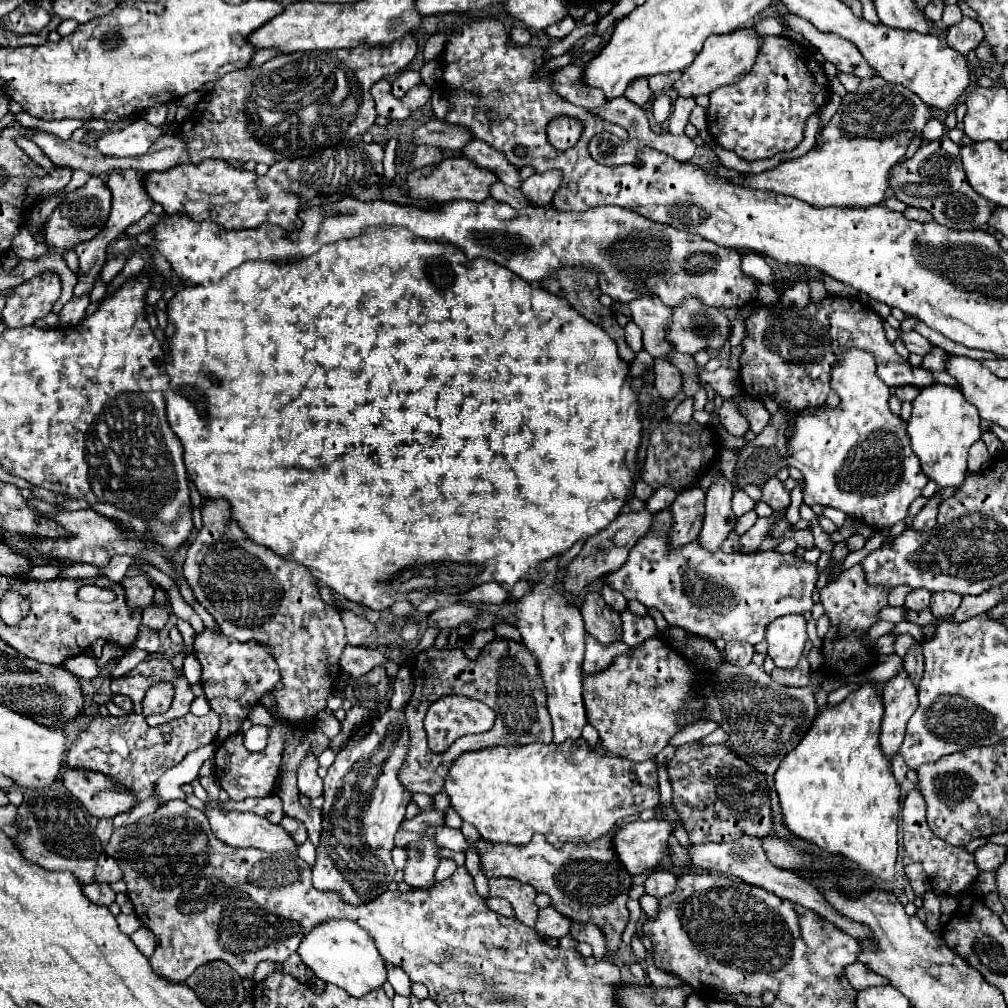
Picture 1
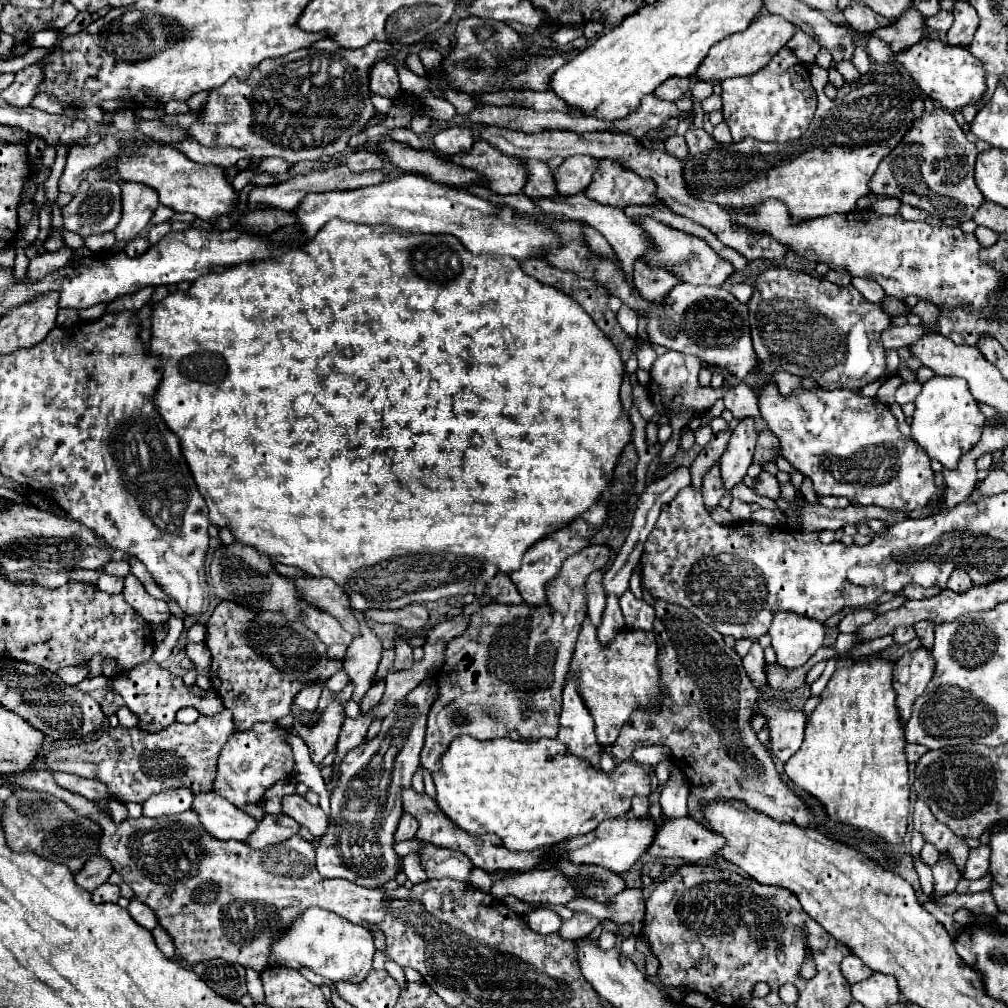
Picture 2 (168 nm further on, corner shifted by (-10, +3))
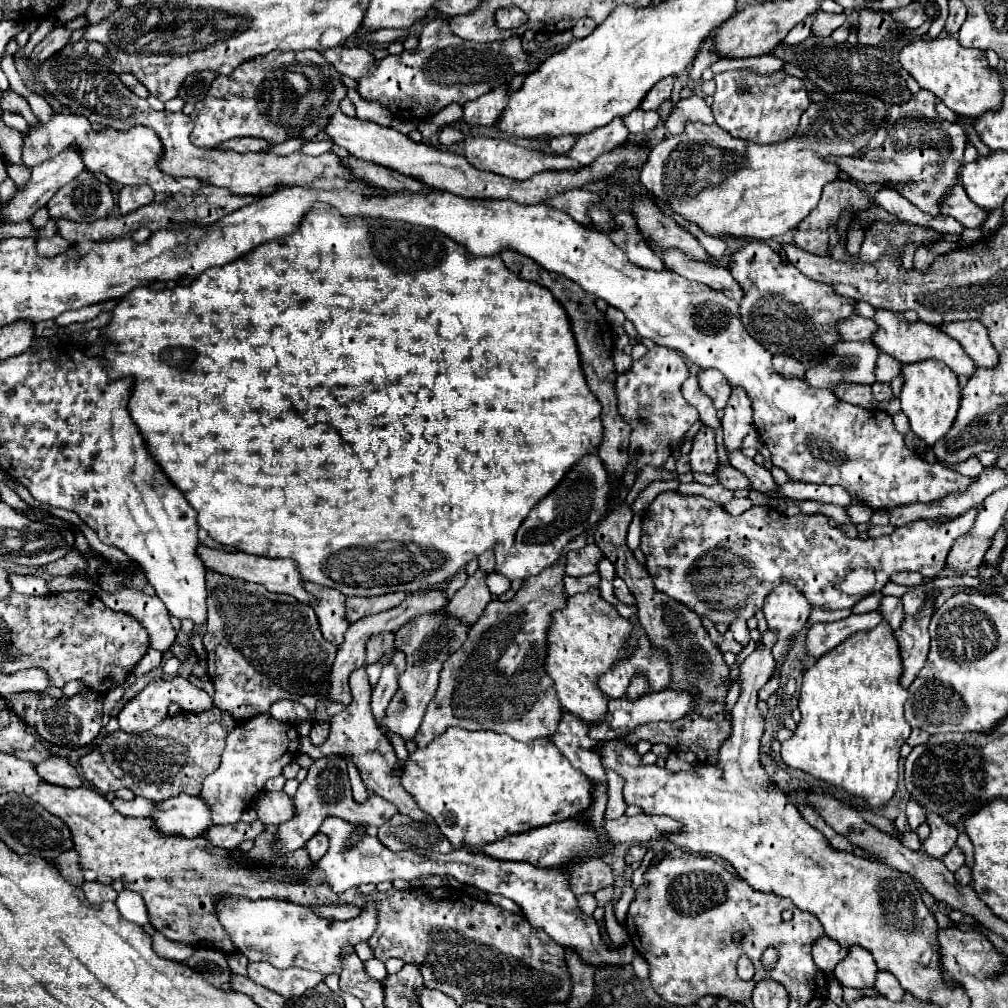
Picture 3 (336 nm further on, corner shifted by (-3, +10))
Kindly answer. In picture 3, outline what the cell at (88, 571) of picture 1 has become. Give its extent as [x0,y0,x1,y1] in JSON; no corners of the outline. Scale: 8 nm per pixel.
[7,570,49,596]

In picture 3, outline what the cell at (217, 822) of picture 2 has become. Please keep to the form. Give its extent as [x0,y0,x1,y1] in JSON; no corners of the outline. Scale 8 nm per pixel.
[151,794,213,838]

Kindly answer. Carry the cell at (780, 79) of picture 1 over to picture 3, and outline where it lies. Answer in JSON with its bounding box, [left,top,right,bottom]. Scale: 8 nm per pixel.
[711,68,811,144]

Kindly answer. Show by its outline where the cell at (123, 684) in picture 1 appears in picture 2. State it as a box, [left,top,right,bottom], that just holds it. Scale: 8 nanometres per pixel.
[114,661,224,733]

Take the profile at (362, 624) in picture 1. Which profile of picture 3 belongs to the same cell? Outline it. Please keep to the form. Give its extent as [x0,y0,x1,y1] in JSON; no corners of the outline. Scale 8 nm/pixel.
[199,546,317,606]

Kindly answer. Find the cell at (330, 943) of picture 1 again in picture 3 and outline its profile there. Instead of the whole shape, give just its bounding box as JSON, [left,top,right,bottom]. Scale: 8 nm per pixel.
[217,896,377,976]

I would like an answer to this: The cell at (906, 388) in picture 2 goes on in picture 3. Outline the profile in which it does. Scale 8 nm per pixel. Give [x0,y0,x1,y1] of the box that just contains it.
[873,382,893,402]

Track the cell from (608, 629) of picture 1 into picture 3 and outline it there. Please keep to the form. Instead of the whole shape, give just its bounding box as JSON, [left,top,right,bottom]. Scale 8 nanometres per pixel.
[567,542,603,578]

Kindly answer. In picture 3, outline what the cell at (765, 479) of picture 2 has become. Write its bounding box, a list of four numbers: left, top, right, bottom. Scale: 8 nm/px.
[715,466,751,490]

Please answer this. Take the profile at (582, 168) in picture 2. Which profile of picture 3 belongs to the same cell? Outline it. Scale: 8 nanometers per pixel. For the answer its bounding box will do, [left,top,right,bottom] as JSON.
[567,120,629,166]

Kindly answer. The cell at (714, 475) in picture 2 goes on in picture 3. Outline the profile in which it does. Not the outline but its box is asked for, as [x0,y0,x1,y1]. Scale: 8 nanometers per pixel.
[689,426,717,474]

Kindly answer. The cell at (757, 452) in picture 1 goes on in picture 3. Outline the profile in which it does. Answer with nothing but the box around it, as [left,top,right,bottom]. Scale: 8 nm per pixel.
[773,356,805,380]

